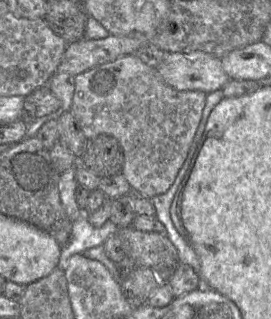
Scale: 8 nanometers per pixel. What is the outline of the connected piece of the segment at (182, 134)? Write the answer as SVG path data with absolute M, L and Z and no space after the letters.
M131 54L124 55L108 63L95 66L85 72L76 75L75 91L70 112L87 139L94 138L100 134L107 134L115 137L119 141L124 153L124 165L121 174L126 178L132 189L139 191L148 198L152 198L156 195L165 193L173 184L181 166L187 157L191 143L198 128L202 116L202 111L205 106L206 96L207 94L203 91L177 90L167 85L162 80L155 67L151 67L145 64L138 57Z

